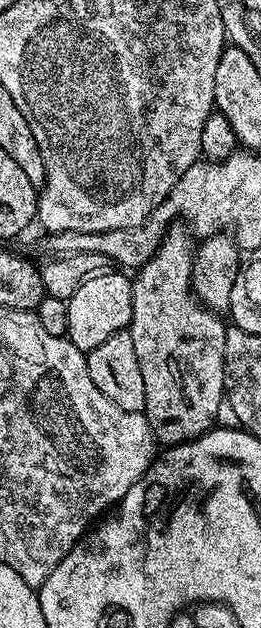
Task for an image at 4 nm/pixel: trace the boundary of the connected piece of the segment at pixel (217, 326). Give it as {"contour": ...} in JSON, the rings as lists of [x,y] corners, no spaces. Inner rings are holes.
{"contour":[[[179,227],[168,228],[163,234],[163,240],[159,242],[157,251],[144,265],[139,266],[133,277],[133,313],[131,315],[131,324],[129,331],[133,335],[133,347],[137,351],[137,363],[141,363],[143,370],[141,376],[145,379],[145,407],[143,412],[147,414],[147,421],[151,425],[151,430],[155,432],[156,442],[166,443],[168,446],[179,445],[182,441],[191,441],[194,437],[200,437],[202,433],[207,433],[216,424],[215,414],[219,408],[225,405],[225,390],[223,380],[225,379],[225,335],[228,326],[223,325],[224,318],[218,313],[212,313],[196,297],[195,292],[191,290],[191,268],[195,259],[195,245],[193,237],[186,228]]]}

